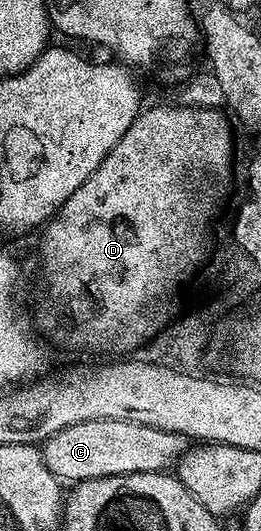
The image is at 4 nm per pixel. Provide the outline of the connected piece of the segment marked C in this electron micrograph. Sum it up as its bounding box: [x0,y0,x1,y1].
[42,420,189,484]

